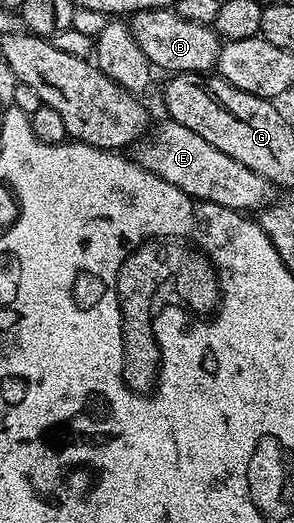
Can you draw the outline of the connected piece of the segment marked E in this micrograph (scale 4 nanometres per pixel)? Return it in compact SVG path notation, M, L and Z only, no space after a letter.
M163 119L155 130L152 128L149 135L134 146L133 151L133 159L145 167L145 171L165 179L165 183L173 183L173 187L198 201L217 203L221 207L240 211L259 211L277 197L276 186L269 179L257 175L257 171L249 171L249 167L225 155L225 151L217 151L217 147L205 143L205 139L189 131L189 127L170 119Z

